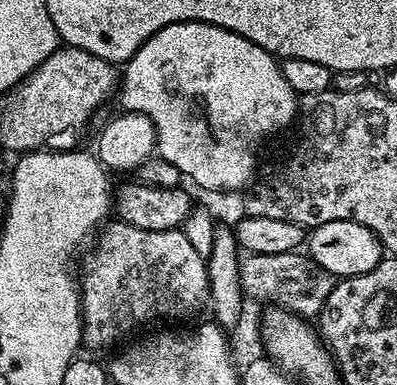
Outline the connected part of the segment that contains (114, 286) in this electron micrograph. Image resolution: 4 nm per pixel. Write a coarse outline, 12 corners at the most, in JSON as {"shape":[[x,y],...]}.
{"shape":[[180,228],[98,231],[81,274],[84,347],[118,347],[209,298]]}

